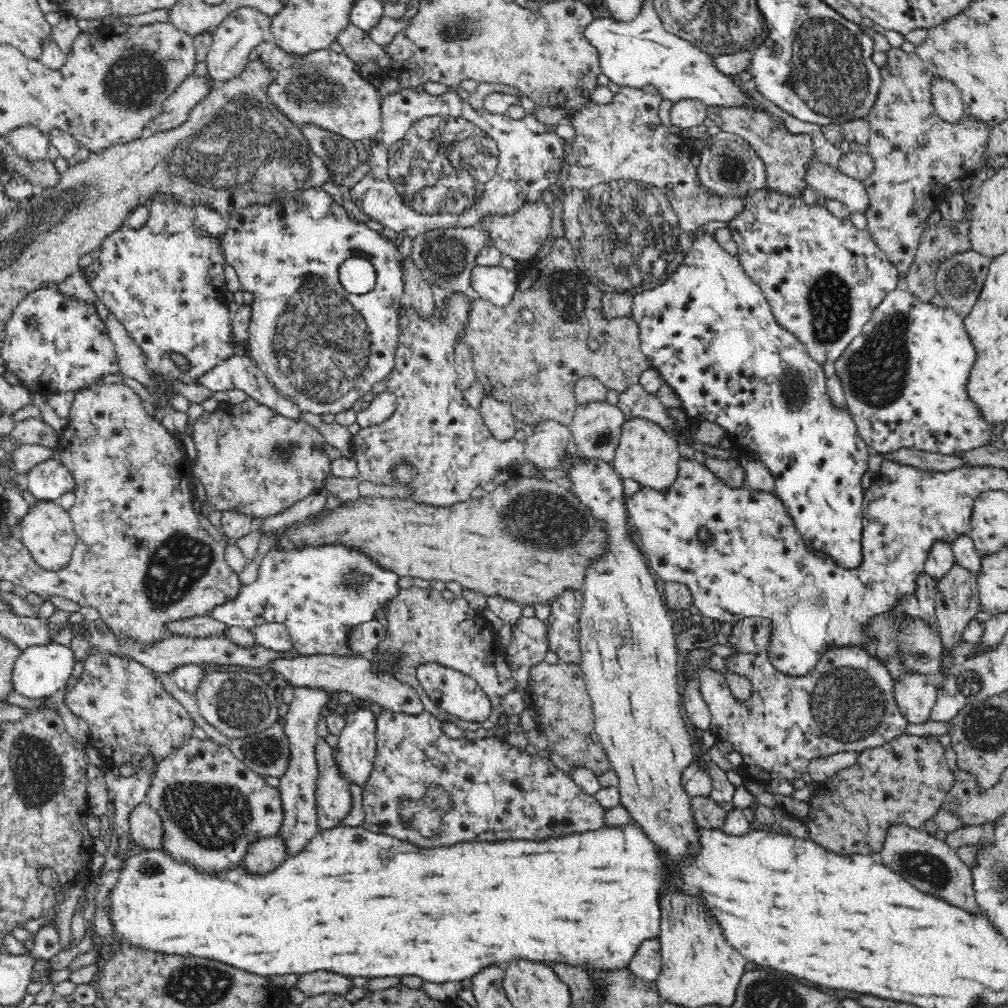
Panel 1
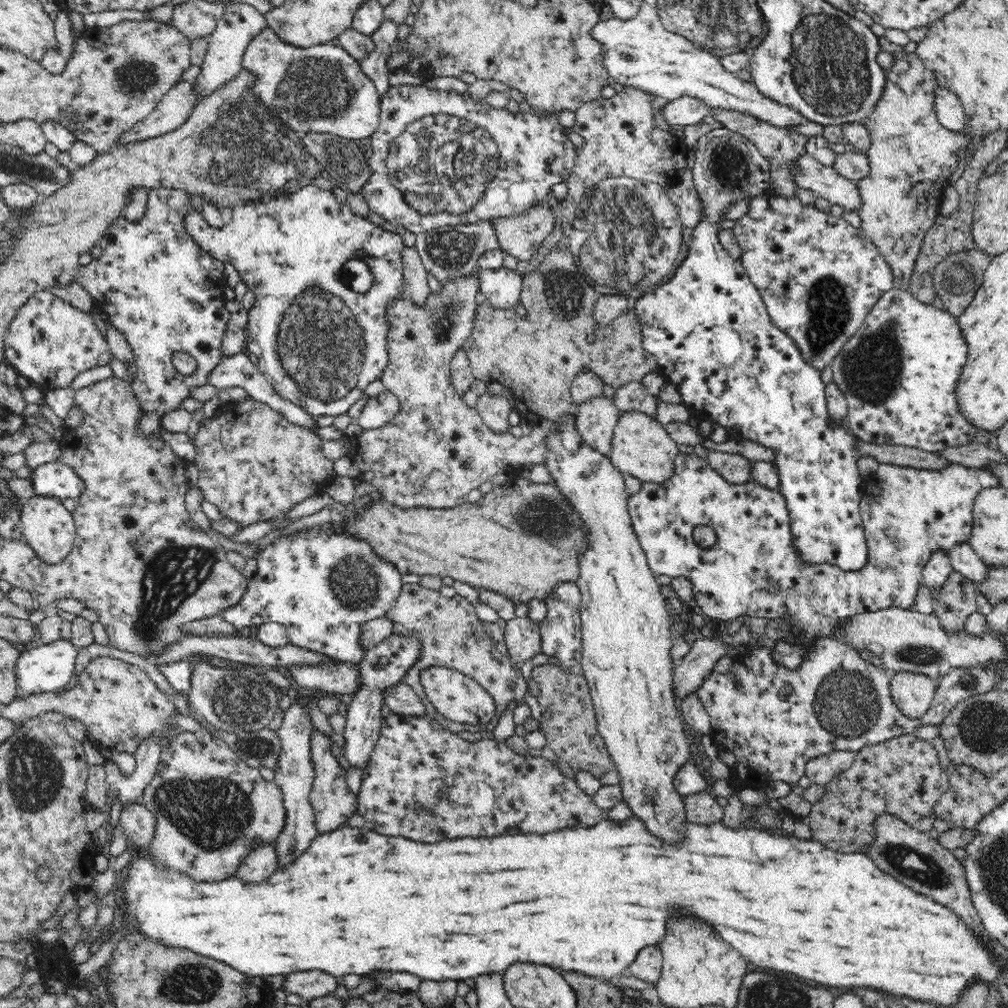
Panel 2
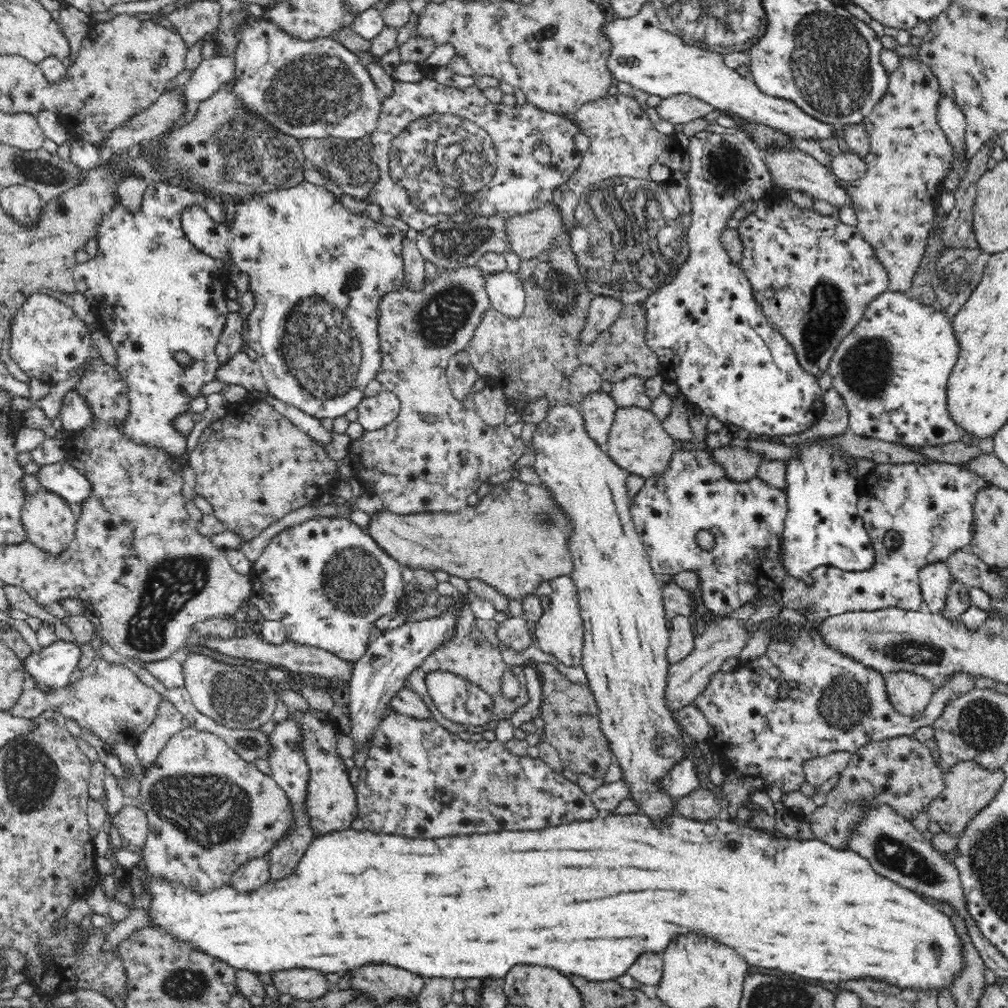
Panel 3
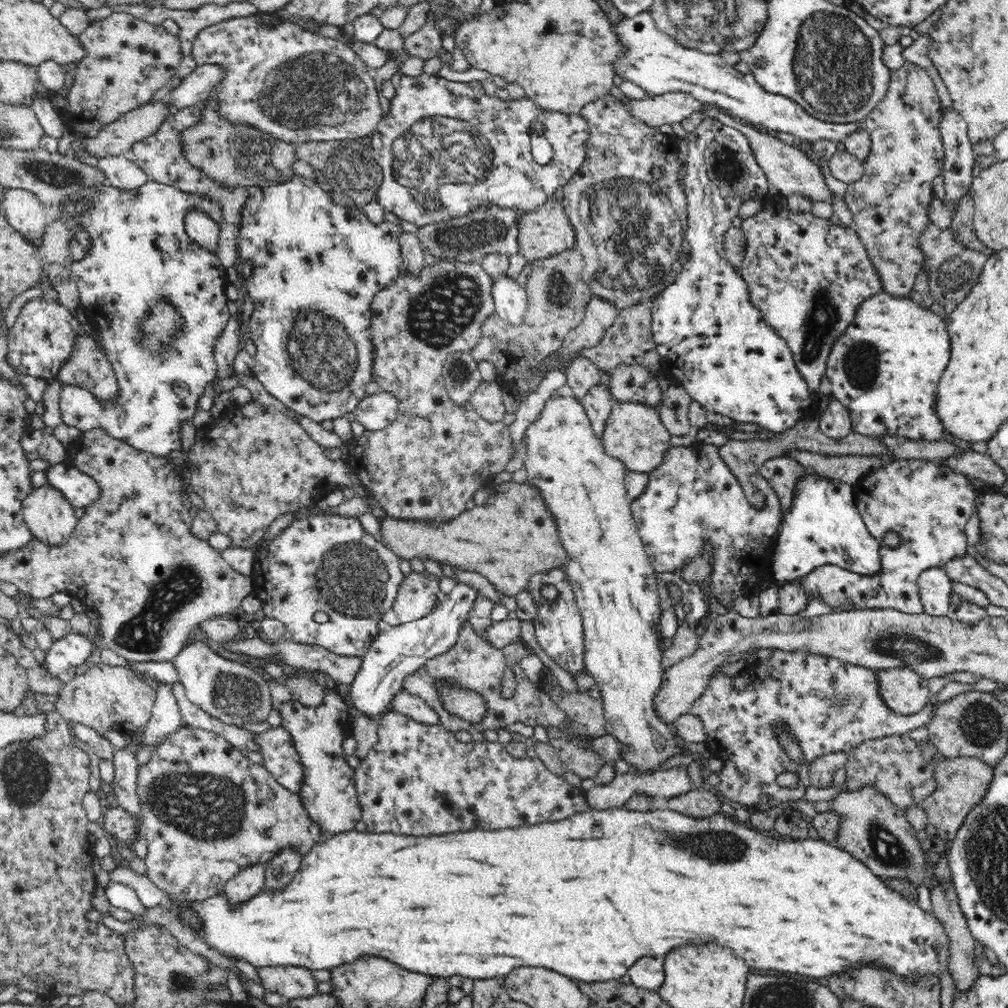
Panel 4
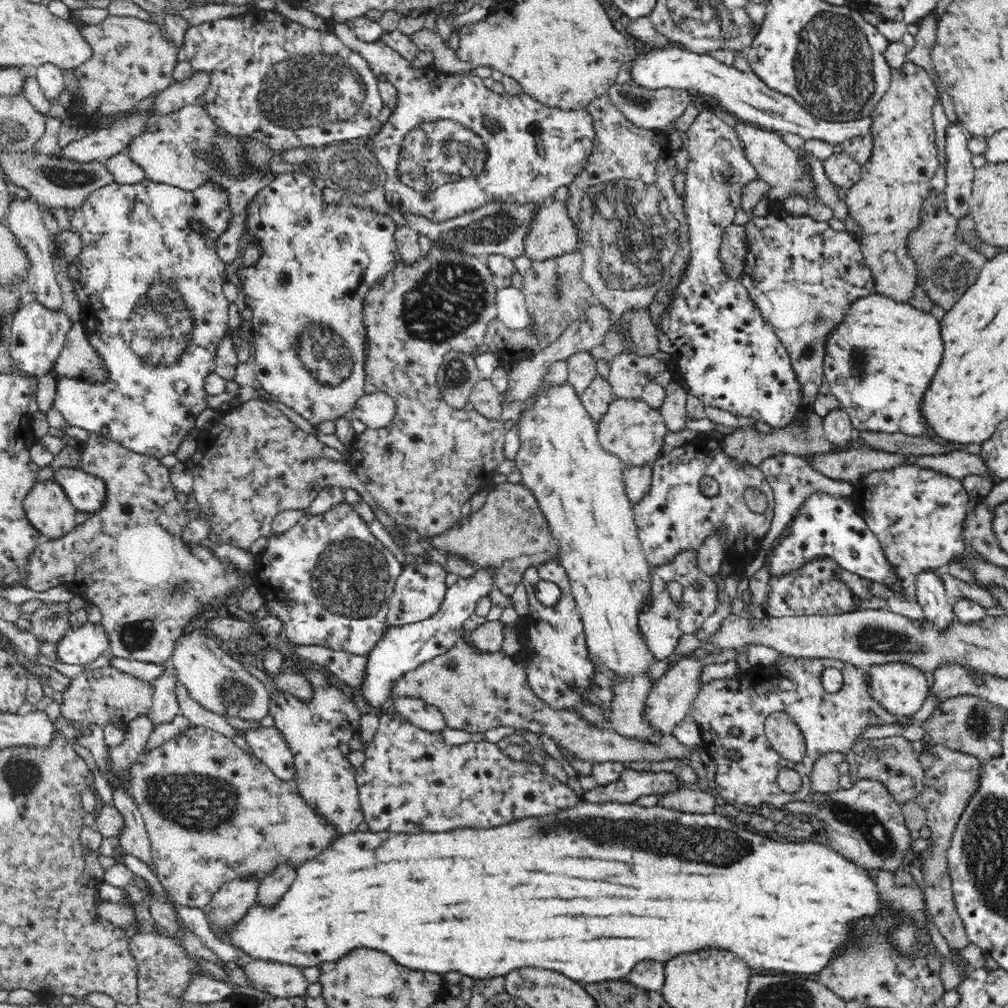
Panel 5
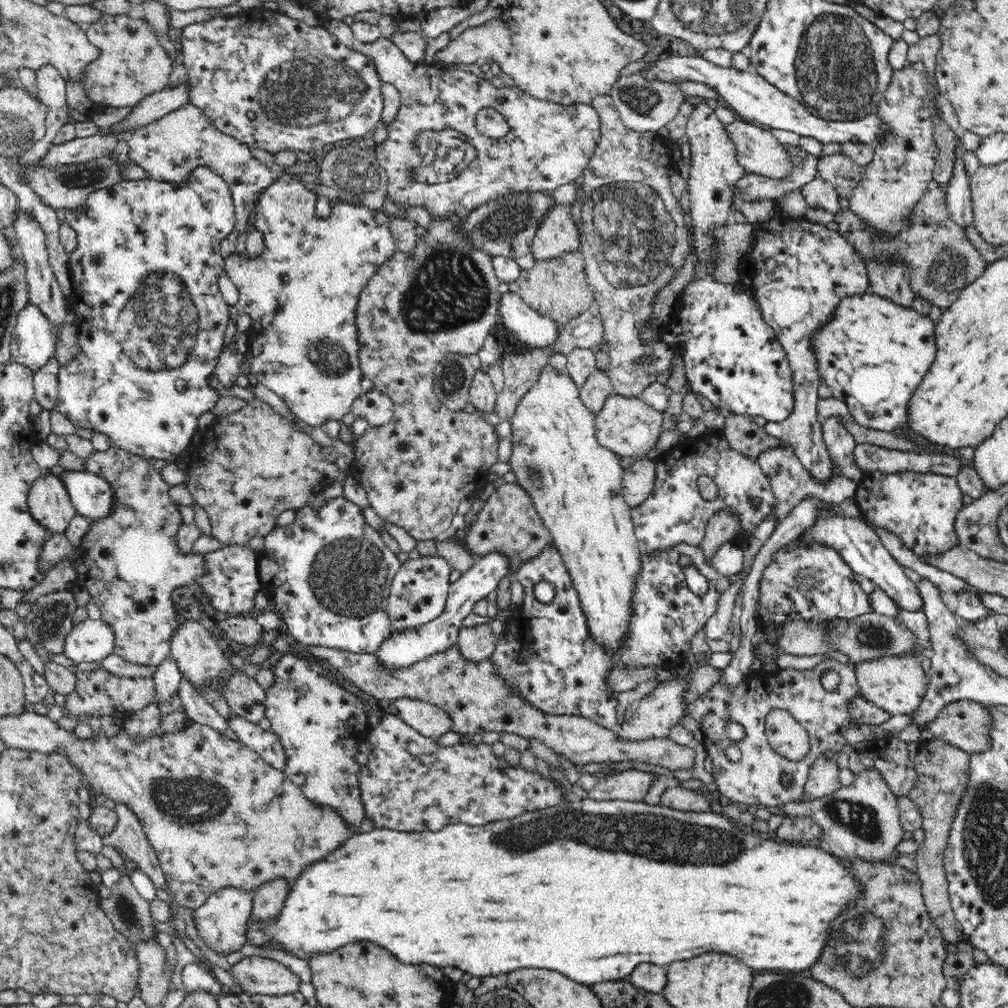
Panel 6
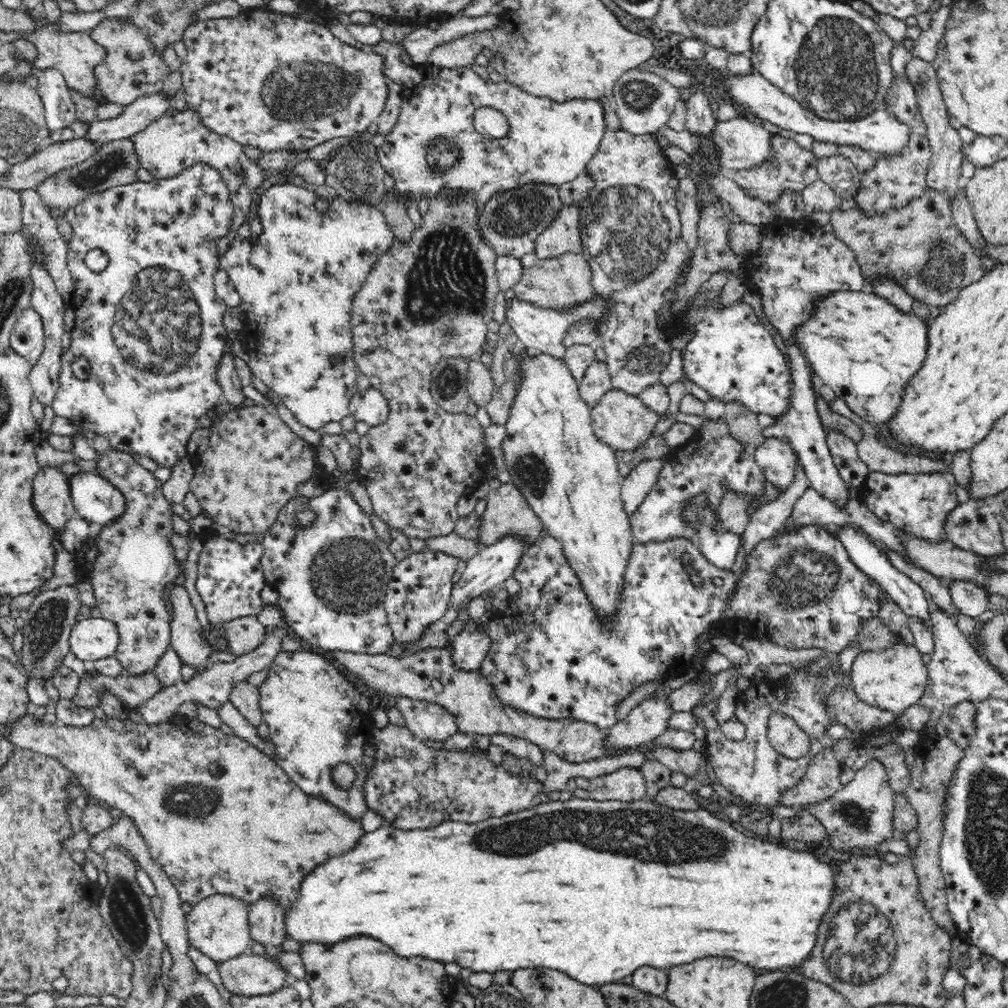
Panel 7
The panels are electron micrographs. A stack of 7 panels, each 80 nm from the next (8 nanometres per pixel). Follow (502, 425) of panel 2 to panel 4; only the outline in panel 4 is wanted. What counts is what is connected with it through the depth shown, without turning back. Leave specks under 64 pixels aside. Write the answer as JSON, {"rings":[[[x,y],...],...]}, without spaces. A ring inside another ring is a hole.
{"rings":[[[482,381],[469,398],[475,410],[484,420],[497,423],[507,412],[502,399],[503,388],[494,381]]]}

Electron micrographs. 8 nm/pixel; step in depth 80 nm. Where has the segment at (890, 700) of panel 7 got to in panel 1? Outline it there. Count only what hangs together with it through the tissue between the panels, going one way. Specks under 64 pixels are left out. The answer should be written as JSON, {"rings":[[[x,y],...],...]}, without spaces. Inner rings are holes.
{"rings":[[[914,673],[902,676],[894,684],[897,707],[907,723],[924,724],[932,720],[932,710],[938,691],[930,678]]]}

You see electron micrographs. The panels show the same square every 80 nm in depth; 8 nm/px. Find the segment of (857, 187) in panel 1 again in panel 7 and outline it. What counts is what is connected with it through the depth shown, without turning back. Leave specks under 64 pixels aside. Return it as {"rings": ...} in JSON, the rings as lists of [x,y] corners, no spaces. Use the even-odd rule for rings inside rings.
{"rings":[[[743,115],[736,116],[726,122],[718,120],[711,142],[715,146],[719,146],[719,164],[728,170],[754,170],[760,166],[768,166],[775,160],[773,143],[774,137],[768,130],[762,127],[760,122],[744,117]]]}

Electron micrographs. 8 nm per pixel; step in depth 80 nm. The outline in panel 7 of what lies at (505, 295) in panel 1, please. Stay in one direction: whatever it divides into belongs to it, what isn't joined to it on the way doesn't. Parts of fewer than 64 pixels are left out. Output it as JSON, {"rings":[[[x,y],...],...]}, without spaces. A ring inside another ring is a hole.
{"rings":[[[594,296],[588,302],[588,304],[582,304],[578,306],[576,310],[568,310],[568,312],[559,312],[558,310],[547,310],[546,308],[539,308],[530,302],[520,300],[514,297],[512,300],[508,300],[508,307],[506,308],[506,322],[510,324],[512,330],[514,330],[516,336],[519,338],[519,346],[522,349],[532,353],[544,353],[550,355],[550,357],[556,357],[560,359],[563,357],[562,340],[566,334],[566,330],[570,328],[570,324],[574,324],[580,319],[589,319],[597,321],[600,328],[603,329],[605,318],[605,307],[607,302],[600,297]]]}

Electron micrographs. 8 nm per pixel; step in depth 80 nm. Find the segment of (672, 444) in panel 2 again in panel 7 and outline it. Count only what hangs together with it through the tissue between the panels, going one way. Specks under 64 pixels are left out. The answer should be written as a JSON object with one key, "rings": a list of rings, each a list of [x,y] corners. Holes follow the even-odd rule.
{"rings":[[[610,389],[601,401],[591,408],[591,421],[596,437],[609,448],[628,453],[641,448],[654,436],[653,431],[661,415],[650,410],[638,396],[626,394],[622,390]]]}

